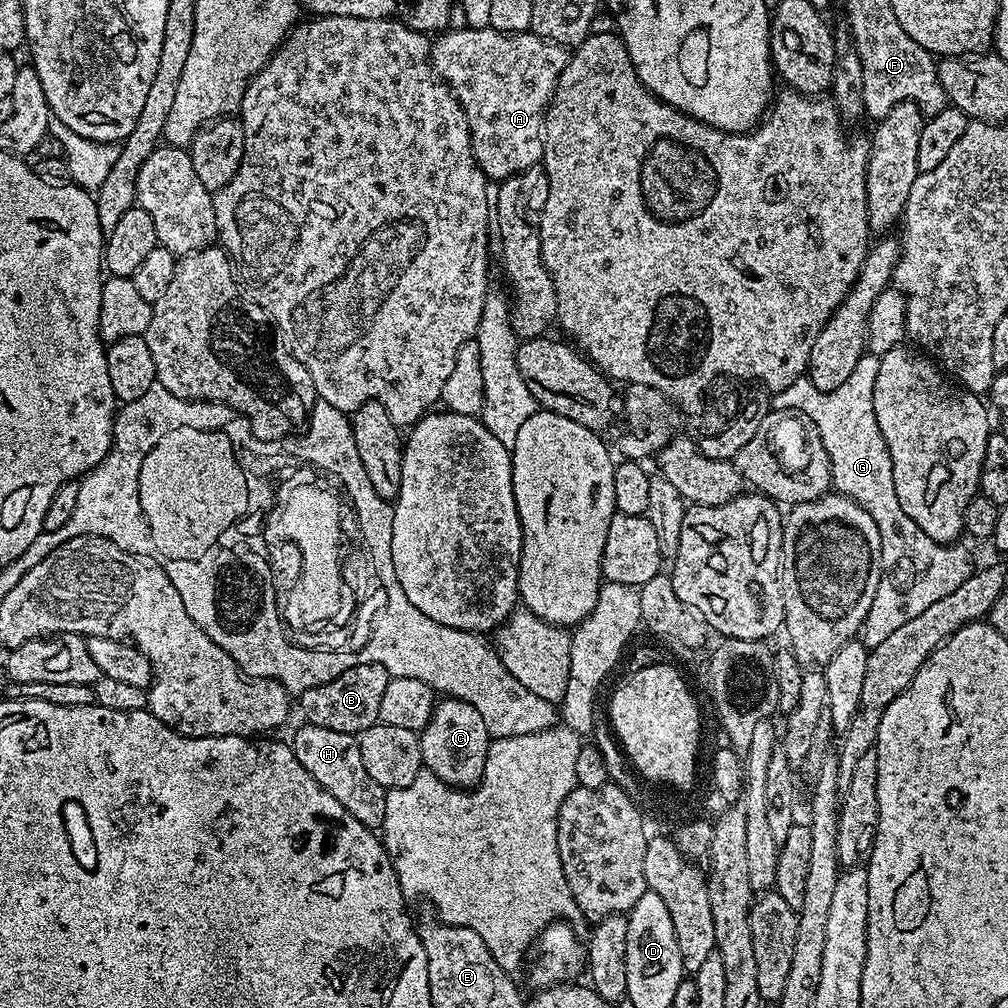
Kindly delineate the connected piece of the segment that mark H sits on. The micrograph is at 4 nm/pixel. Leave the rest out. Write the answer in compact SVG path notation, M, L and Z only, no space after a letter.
M307 722L290 739L293 754L302 762L302 766L315 778L330 795L338 801L358 822L367 828L376 830L383 825L386 818L386 789L362 766L359 739L353 733L342 730L330 730Z

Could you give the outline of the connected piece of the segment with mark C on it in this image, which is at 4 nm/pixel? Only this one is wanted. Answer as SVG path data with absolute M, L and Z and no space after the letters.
M444 698L437 703L432 720L419 733L423 767L453 788L471 790L484 779L490 737L482 714L470 702Z

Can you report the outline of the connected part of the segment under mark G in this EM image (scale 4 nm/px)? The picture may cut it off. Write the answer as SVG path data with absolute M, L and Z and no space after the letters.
M865 354L861 356L858 366L854 366L854 374L850 374L850 378L846 378L846 382L832 392L816 396L811 380L801 378L780 393L784 395L784 400L800 400L800 404L804 404L804 413L818 426L828 456L832 459L835 487L853 500L859 500L874 518L882 538L880 580L890 582L892 586L892 582L898 584L910 570L910 550L914 550L914 544L930 544L936 540L927 536L912 521L910 514L902 510L902 502L898 502L898 494L894 490L890 450L874 412L874 378L878 378L879 365L879 355Z

